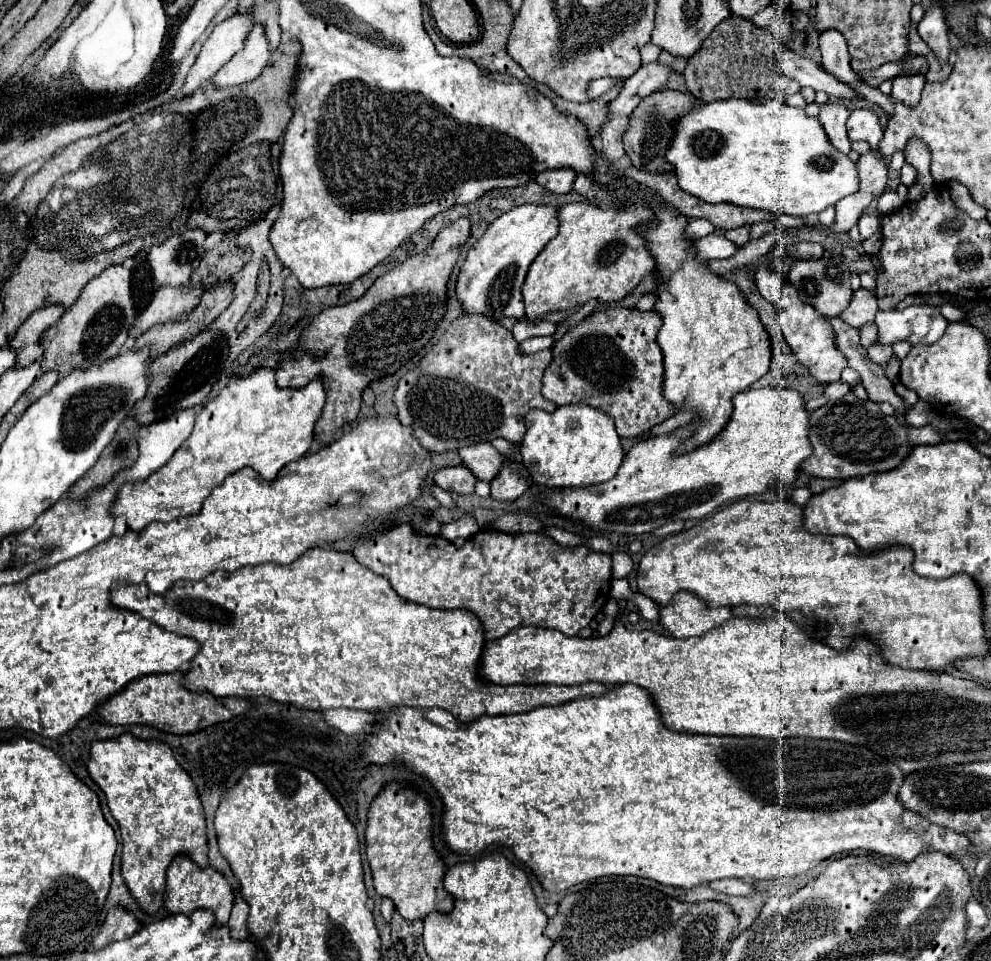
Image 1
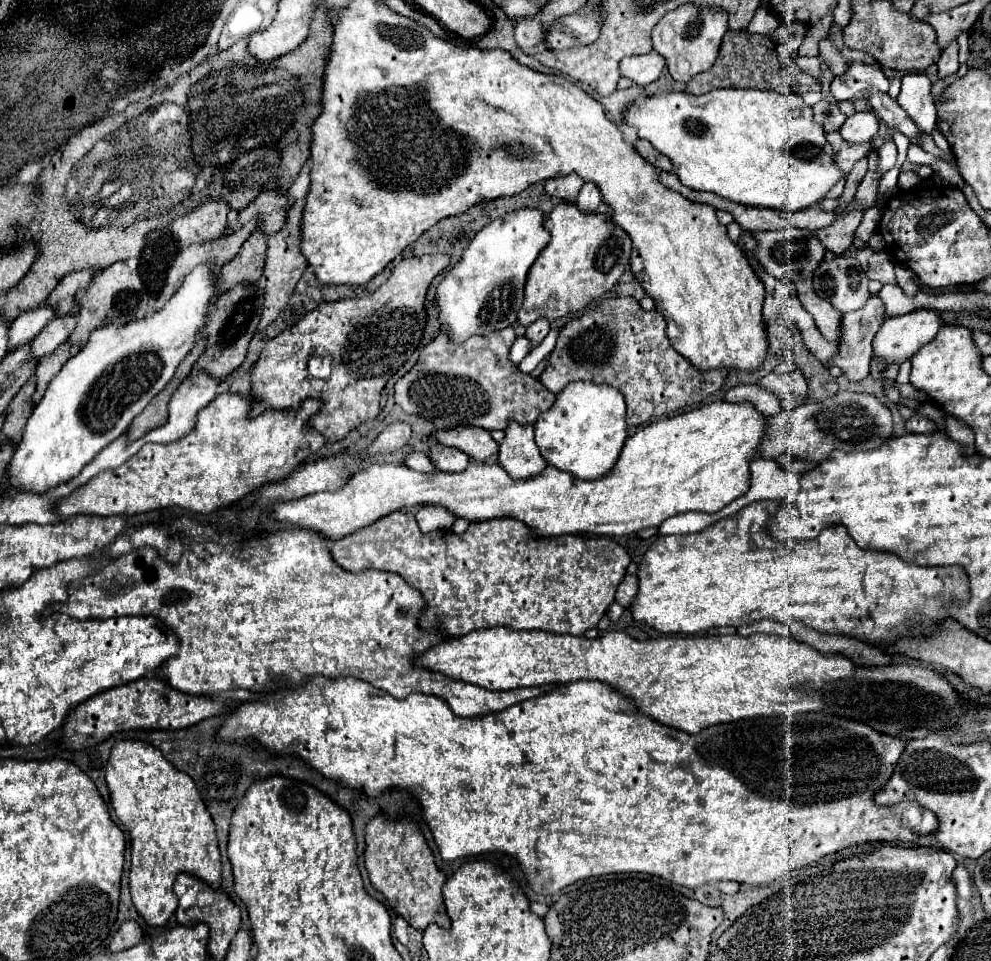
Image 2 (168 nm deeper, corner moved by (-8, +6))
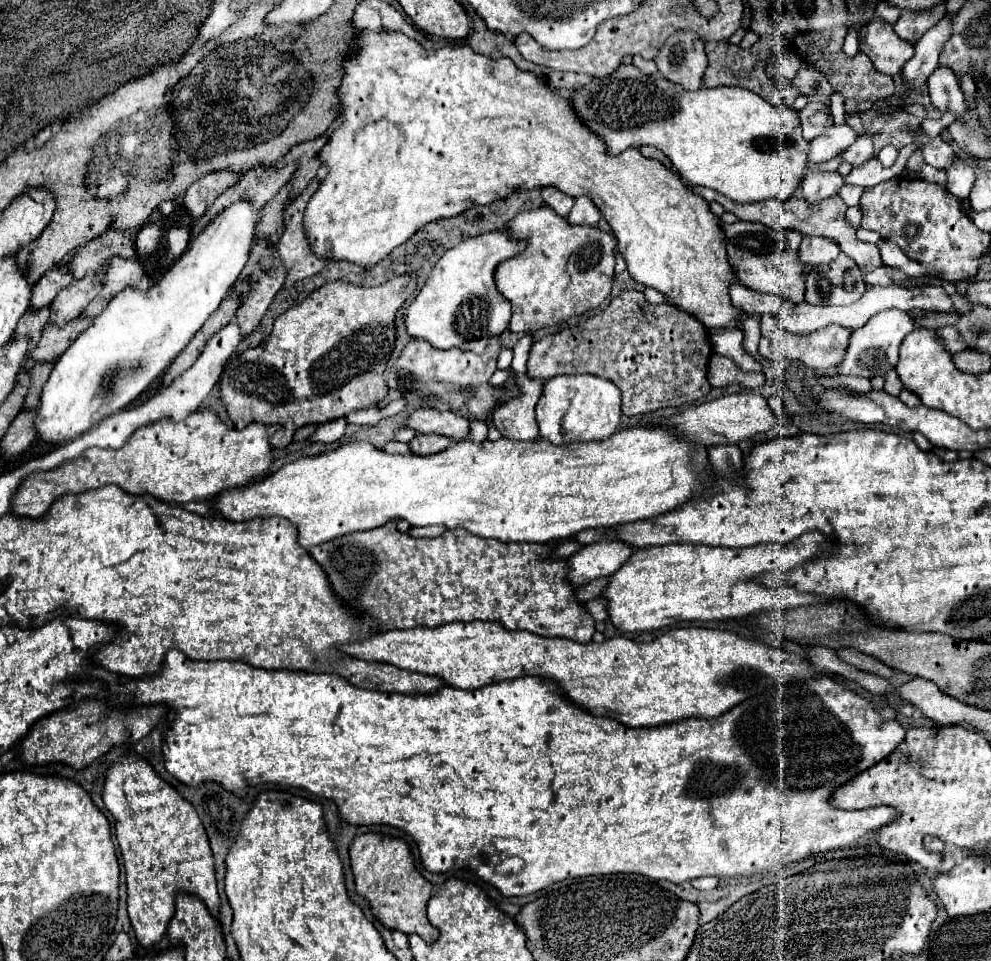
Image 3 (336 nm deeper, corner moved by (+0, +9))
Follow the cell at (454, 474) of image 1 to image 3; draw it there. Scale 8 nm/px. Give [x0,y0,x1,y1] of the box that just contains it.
[409,434,451,456]

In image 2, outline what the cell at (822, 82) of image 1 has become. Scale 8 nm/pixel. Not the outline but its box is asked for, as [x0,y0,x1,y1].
[867,89,923,145]

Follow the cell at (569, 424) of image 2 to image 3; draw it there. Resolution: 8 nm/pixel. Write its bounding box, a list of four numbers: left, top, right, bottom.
[535,374,621,446]

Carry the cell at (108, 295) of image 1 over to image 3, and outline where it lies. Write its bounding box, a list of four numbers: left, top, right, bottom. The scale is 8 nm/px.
[81,258,149,318]

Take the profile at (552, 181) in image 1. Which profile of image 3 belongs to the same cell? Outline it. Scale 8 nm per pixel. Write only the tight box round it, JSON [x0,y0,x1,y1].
[541,186,575,216]

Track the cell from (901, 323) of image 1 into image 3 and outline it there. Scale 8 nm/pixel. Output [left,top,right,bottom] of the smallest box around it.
[837,310,915,378]

